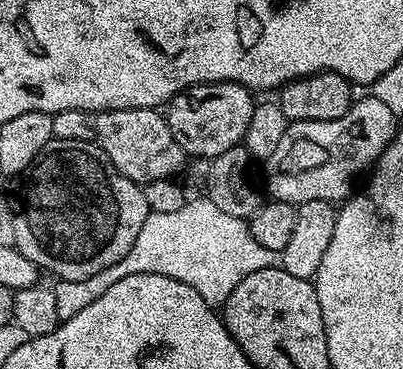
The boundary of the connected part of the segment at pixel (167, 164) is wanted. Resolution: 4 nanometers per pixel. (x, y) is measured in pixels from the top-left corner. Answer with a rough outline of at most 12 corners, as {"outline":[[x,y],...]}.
{"outline":[[160,109],[68,110],[89,139],[132,182],[176,179],[187,156]]}

